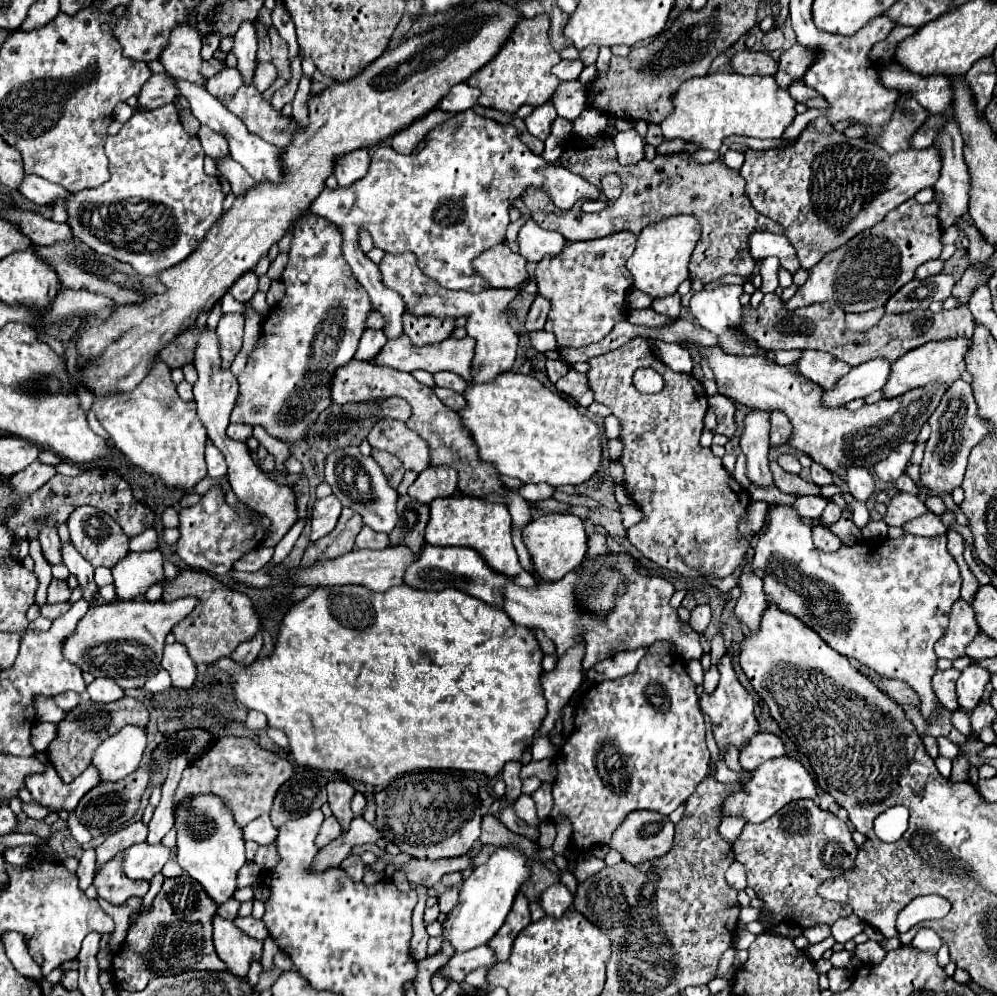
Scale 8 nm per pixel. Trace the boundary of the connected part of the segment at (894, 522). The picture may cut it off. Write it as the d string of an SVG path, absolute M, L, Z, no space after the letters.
M897 494L887 502L887 512L883 514L883 522L887 526L903 526L905 522L919 518L927 512L927 506L911 494Z

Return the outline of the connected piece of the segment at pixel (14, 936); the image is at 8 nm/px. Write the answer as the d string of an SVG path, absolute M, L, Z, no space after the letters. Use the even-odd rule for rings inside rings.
M5 932L1 942L5 944L7 956L13 962L13 966L17 968L17 972L21 972L23 976L29 976L29 978L39 978L39 980L43 978L39 964L27 952L27 946L23 942L23 934L19 934L19 932Z

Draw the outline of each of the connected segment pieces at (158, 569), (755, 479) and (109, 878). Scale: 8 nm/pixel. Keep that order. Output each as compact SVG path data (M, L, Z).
M129 552L119 566L113 570L117 600L137 600L145 592L165 580L161 552Z
M749 410L741 432L741 450L747 456L747 474L753 484L773 484L769 470L769 416L765 410Z
M119 854L101 866L93 886L97 888L99 898L105 898L115 906L123 906L129 898L143 898L149 890L147 880L133 882L123 874L123 870L119 870Z

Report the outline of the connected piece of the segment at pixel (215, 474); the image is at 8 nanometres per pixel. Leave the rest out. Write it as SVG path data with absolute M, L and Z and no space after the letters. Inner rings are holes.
M211 444L205 450L205 460L207 460L207 470L211 478L221 478L227 474L227 462L223 458L223 454Z

